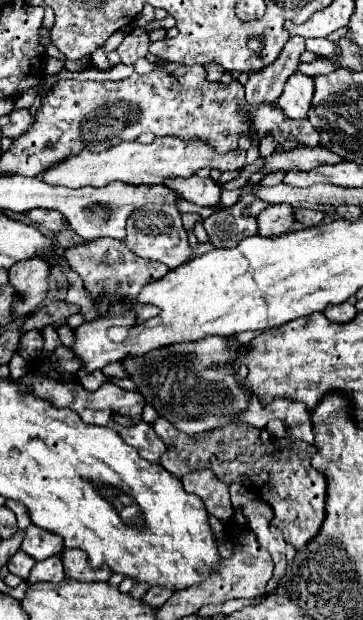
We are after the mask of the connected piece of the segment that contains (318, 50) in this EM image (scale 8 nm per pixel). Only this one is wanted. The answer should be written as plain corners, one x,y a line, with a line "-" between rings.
308,38
308,40
306,40
306,50
314,52
314,54
326,56
326,54
338,52
338,46
336,46
334,42
330,42
328,38

